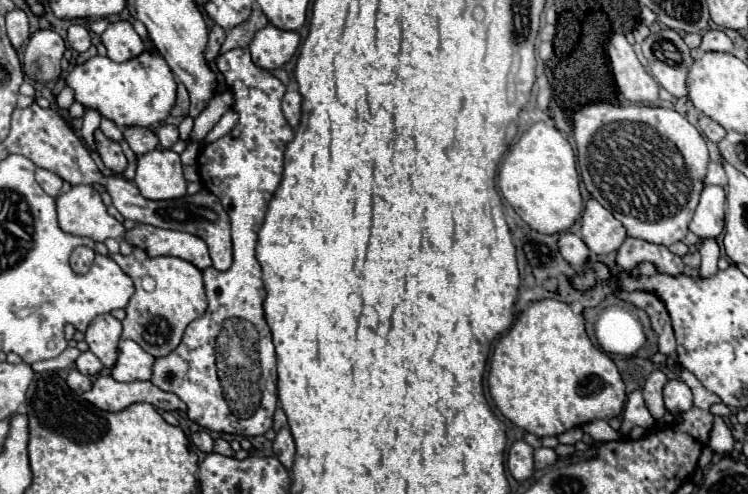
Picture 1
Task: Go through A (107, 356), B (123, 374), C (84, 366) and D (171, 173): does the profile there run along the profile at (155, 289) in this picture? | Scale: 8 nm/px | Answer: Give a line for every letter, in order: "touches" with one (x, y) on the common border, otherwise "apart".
A: touches (121, 330)
B: touches (140, 346)
C: apart
D: apart

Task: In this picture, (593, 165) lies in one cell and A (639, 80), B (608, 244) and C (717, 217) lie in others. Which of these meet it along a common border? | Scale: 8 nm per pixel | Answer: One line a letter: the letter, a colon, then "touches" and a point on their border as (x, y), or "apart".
A: touches (641, 102)
B: touches (611, 214)
C: touches (695, 209)

